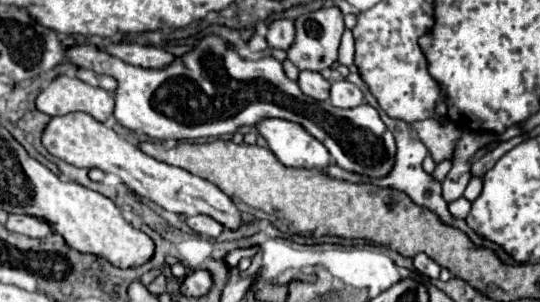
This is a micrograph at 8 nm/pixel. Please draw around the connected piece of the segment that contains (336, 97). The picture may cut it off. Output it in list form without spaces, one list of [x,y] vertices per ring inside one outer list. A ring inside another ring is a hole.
[[[342,79],[338,83],[332,83],[330,103],[334,107],[356,107],[362,101],[364,101],[364,95],[362,95],[362,91],[354,83],[350,83],[346,79]]]

